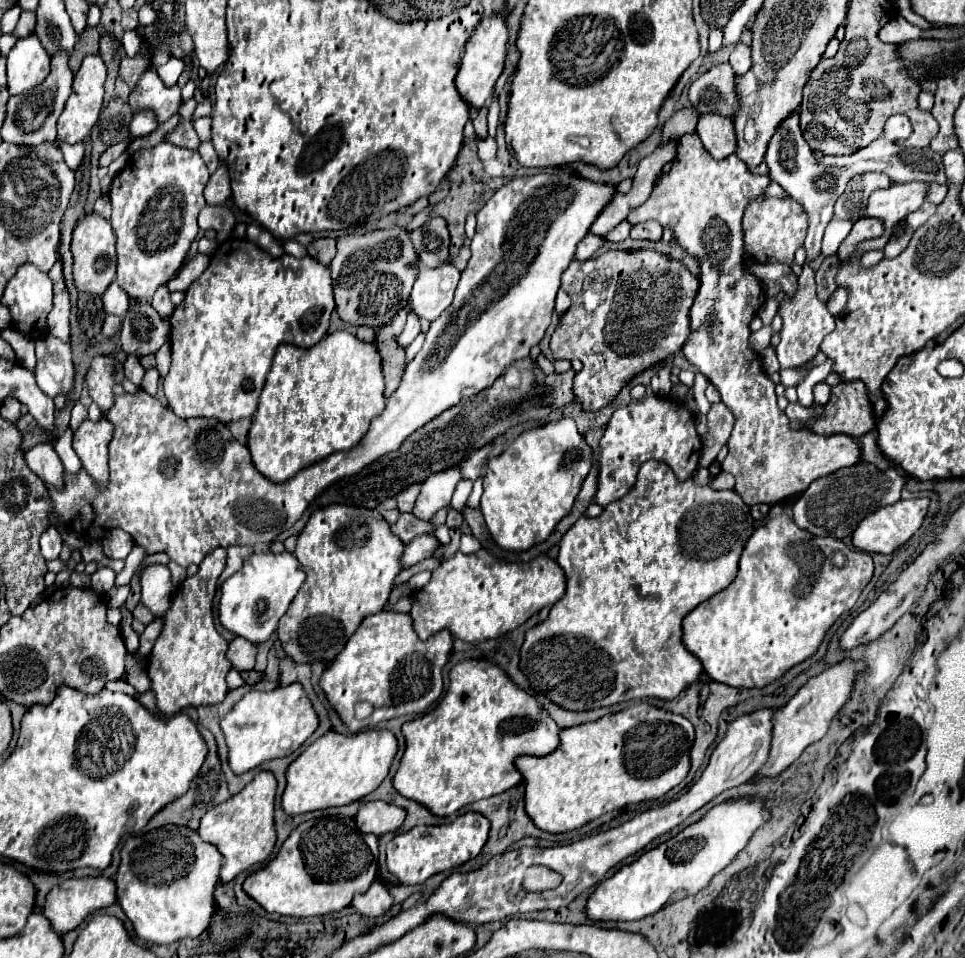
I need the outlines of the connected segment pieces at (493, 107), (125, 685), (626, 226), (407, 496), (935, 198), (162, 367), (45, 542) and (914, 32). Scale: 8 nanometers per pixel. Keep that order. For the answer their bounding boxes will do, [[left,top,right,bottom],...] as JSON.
[[486,95,500,139],[105,680,137,696],[605,220,631,242],[397,482,423,512],[927,184,947,204],[155,344,171,378],[39,528,63,560],[878,16,923,44]]

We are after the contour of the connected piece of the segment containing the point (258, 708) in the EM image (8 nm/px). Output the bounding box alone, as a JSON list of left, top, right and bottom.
[221,684,317,774]

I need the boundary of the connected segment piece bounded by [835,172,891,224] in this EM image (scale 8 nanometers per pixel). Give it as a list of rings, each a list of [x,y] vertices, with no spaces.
[[[867,172],[863,176],[855,176],[849,180],[847,190],[835,202],[835,218],[849,220],[855,224],[859,218],[865,216],[865,204],[875,190],[889,188],[891,180],[879,172]]]

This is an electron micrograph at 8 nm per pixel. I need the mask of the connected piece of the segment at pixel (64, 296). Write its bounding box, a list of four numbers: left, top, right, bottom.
[47,258,71,342]

